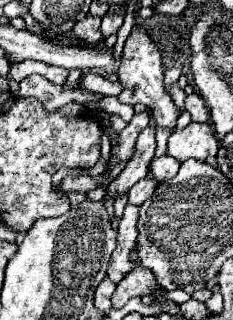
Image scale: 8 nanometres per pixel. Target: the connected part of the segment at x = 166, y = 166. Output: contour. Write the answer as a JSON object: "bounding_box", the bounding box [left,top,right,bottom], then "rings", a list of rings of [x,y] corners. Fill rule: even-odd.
{"bounding_box":[150,155,180,183],"rings":[[[162,155],[150,163],[150,171],[158,179],[158,183],[166,183],[168,179],[172,179],[178,173],[178,167],[180,167],[180,163],[174,161],[174,157],[170,157],[170,155]]]}

